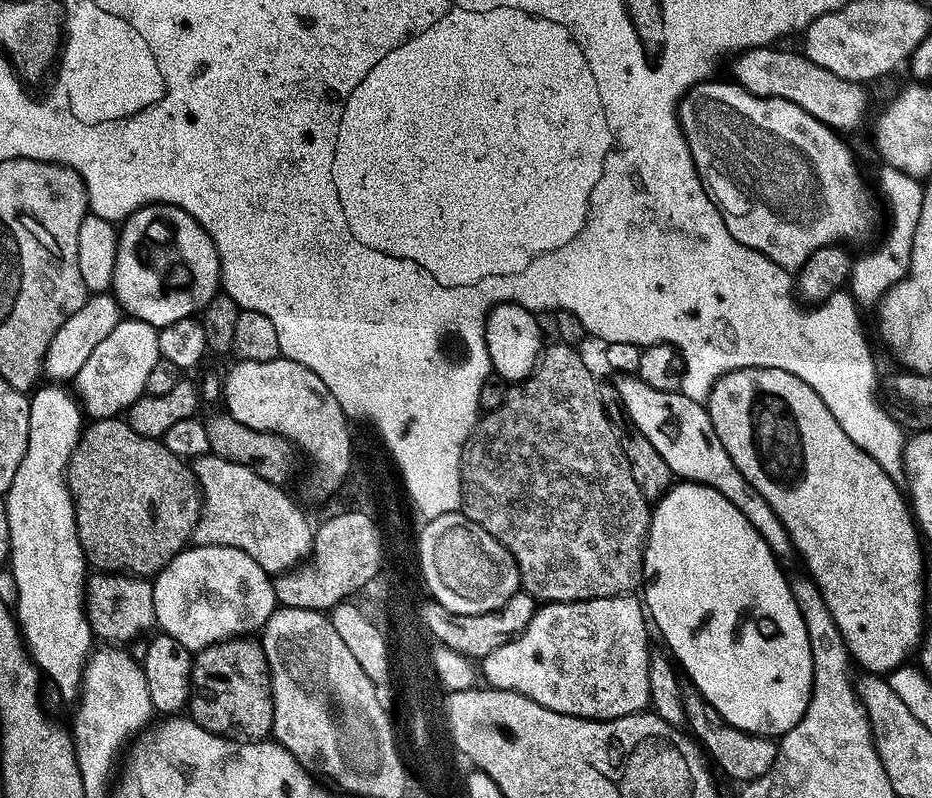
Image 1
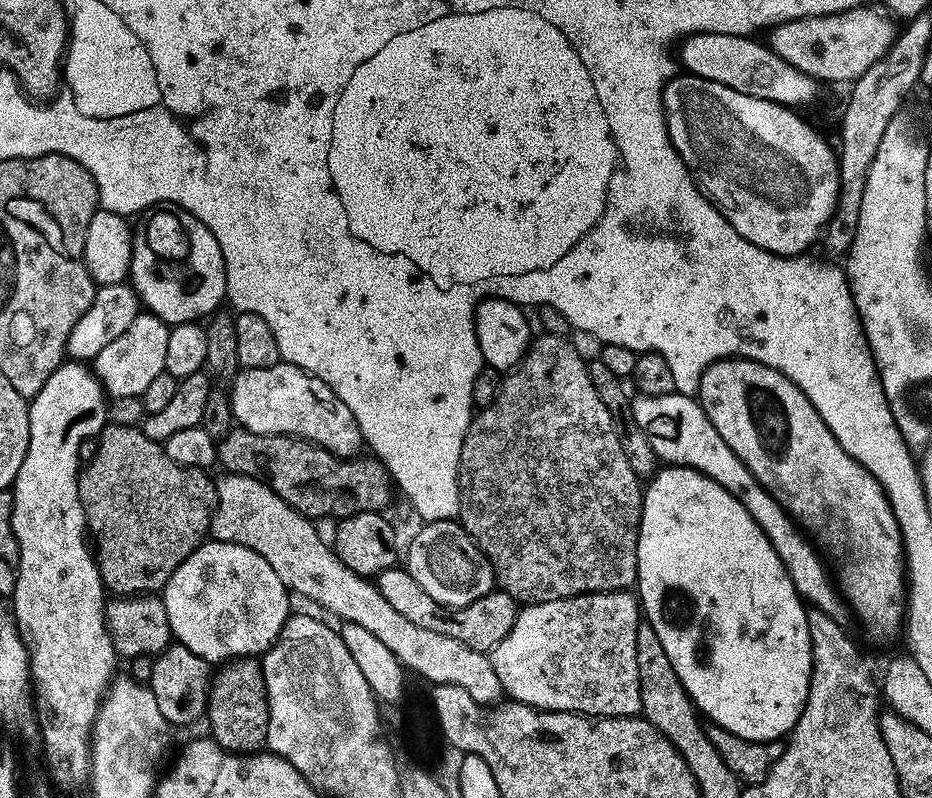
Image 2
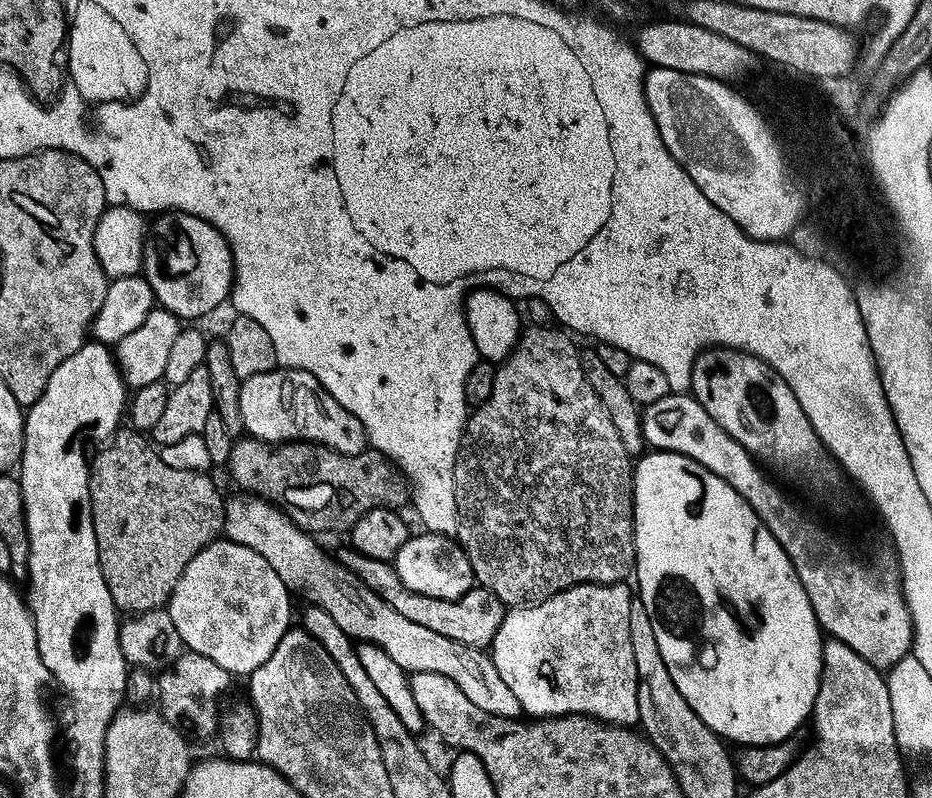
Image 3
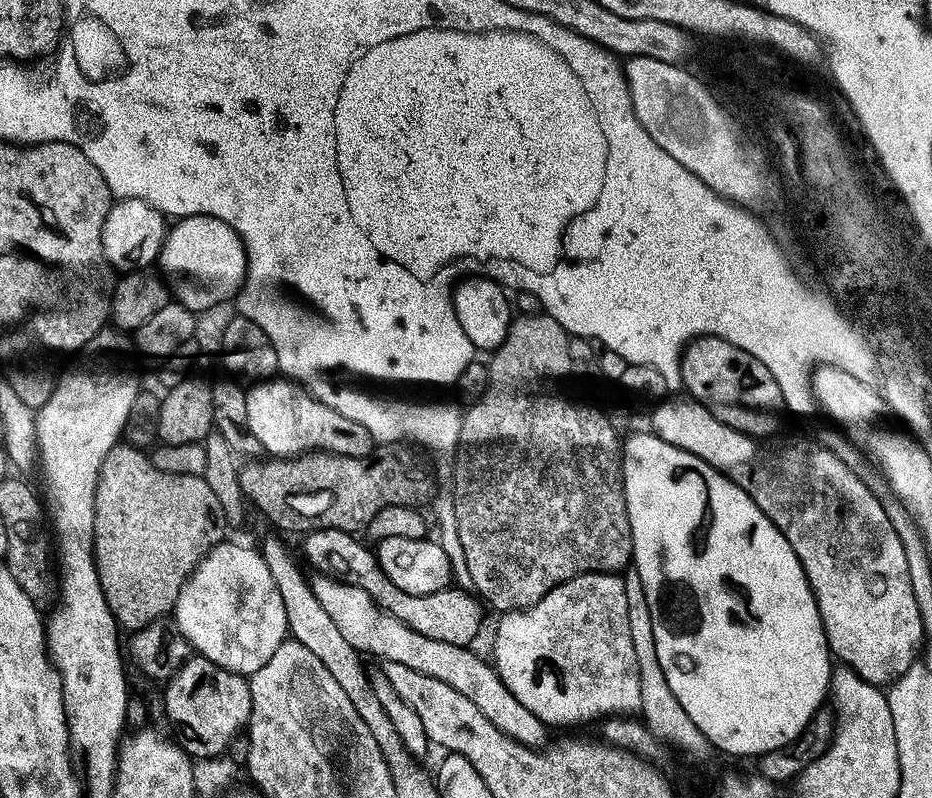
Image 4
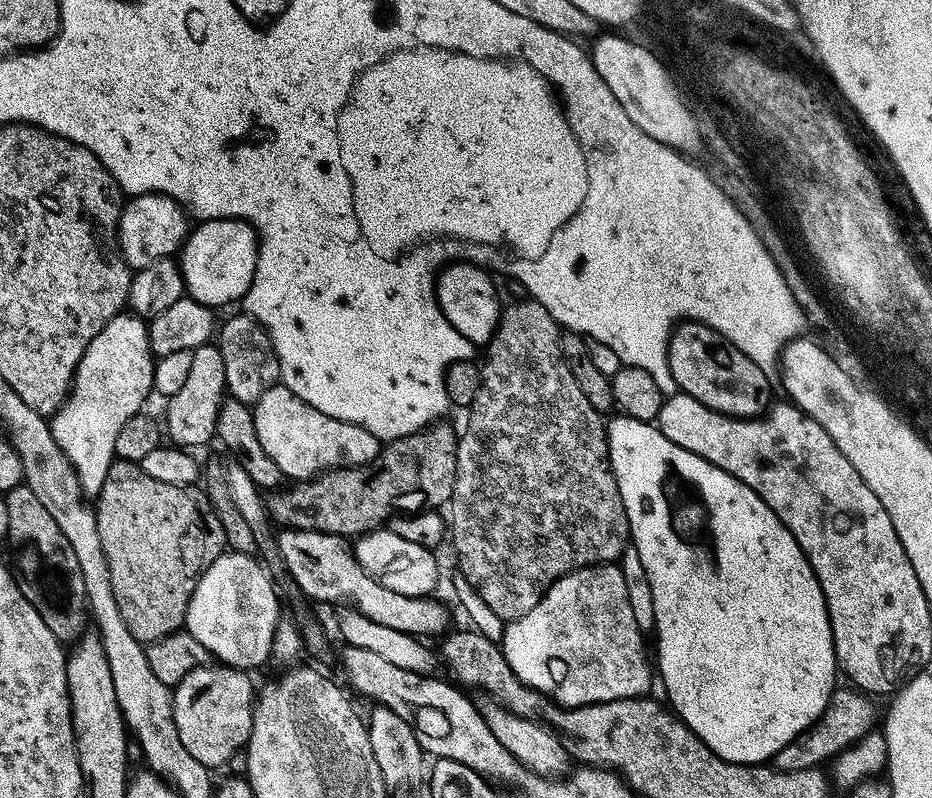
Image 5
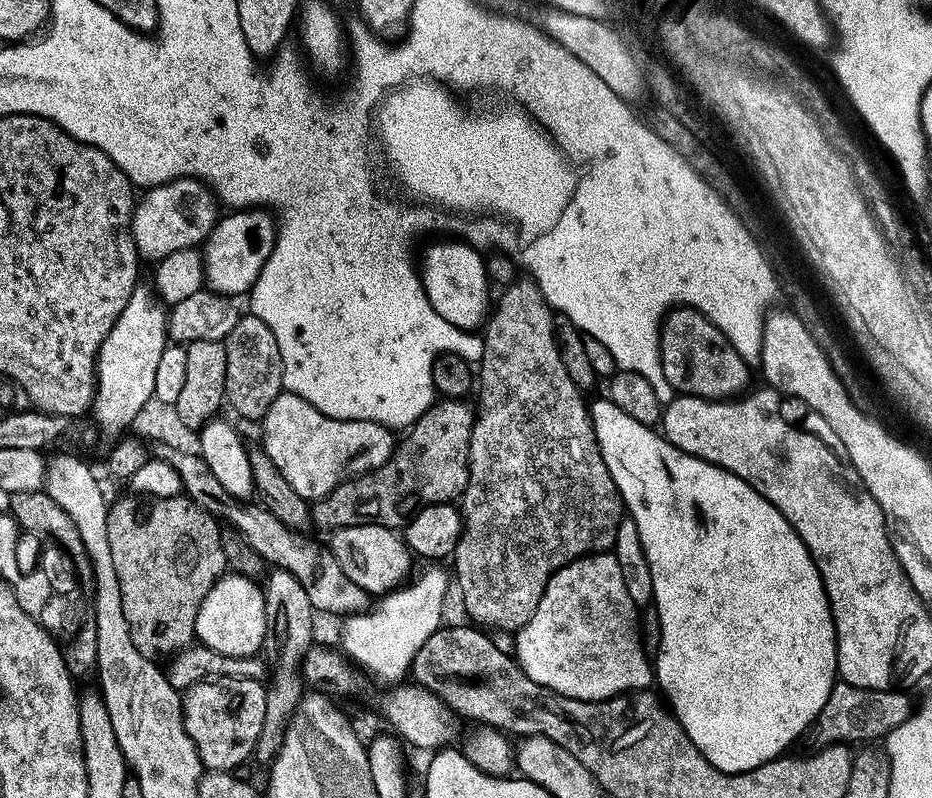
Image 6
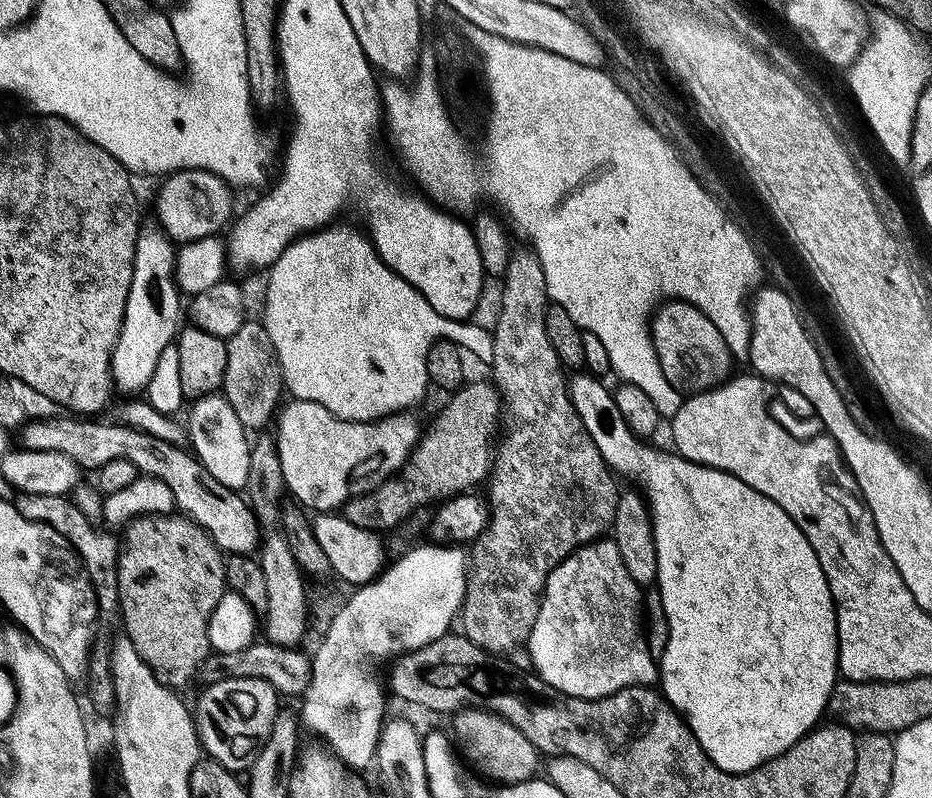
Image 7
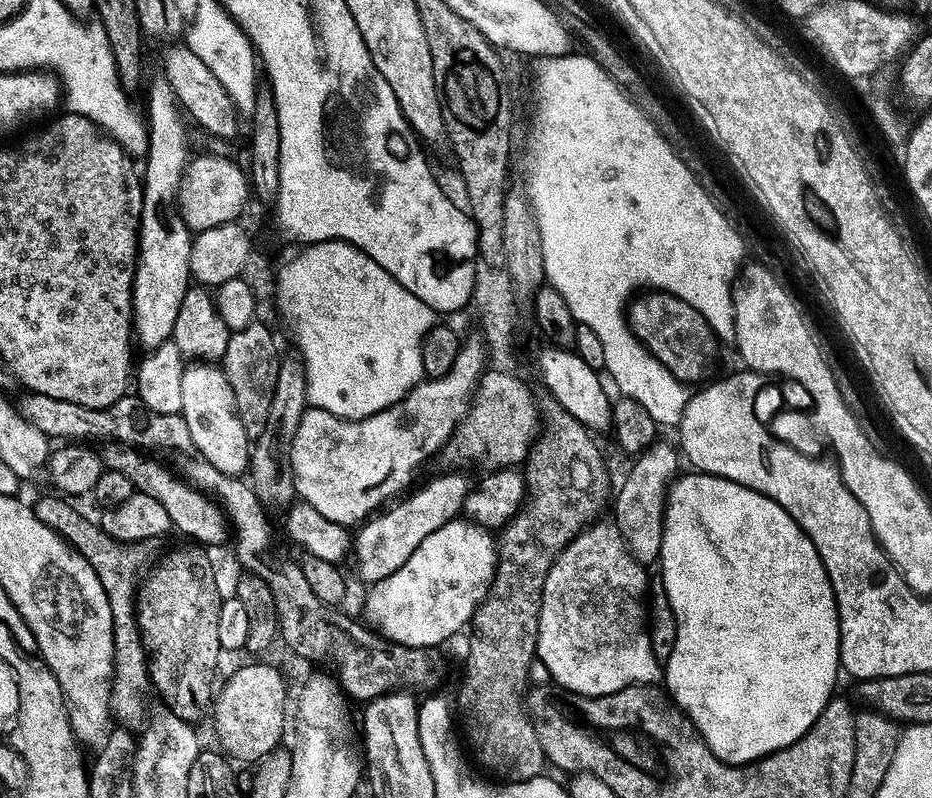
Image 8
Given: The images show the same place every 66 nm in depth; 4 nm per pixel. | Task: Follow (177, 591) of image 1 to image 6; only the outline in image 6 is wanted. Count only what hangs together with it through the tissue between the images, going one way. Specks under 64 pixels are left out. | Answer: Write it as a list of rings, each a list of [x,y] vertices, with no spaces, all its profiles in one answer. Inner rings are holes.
[[[225,573],[203,599],[195,622],[195,637],[212,650],[228,657],[257,655],[264,645],[265,600],[261,585],[248,576]]]

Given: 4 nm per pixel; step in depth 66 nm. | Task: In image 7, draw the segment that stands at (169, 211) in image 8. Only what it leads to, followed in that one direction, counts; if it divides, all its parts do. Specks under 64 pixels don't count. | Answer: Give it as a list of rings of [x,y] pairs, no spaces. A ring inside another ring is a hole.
[[[159,226],[141,227],[134,250],[134,278],[130,278],[130,294],[126,298],[126,314],[118,342],[112,351],[112,382],[117,393],[140,394],[158,366],[158,354],[175,341],[180,321],[182,293],[176,287],[177,245]]]

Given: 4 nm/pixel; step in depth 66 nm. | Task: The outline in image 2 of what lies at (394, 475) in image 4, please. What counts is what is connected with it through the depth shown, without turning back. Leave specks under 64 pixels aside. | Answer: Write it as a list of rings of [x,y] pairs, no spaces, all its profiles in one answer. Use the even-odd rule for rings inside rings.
[[[233,426],[216,445],[216,459],[225,473],[237,472],[261,480],[278,494],[278,498],[309,518],[332,515],[343,518],[363,512],[385,511],[384,507],[392,500],[394,481],[379,460],[364,455],[341,458],[310,440],[251,432],[247,426]]]

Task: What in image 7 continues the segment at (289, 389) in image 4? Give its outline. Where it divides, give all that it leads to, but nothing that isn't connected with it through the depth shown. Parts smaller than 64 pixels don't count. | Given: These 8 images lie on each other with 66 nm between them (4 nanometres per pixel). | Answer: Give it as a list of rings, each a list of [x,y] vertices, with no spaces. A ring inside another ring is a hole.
[[[289,399],[279,409],[274,420],[274,435],[278,446],[278,460],[282,462],[285,489],[291,499],[316,514],[332,514],[343,509],[353,498],[373,492],[382,482],[400,471],[408,456],[416,449],[422,435],[422,424],[415,411],[405,410],[383,416],[381,420],[343,420],[318,402]]]

